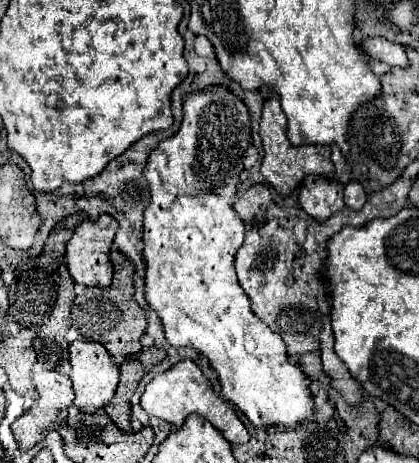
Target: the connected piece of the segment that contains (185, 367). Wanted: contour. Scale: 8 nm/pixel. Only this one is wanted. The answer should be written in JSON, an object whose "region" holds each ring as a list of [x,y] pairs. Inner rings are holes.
{"region":[[[184,360],[184,362],[178,362],[176,366],[172,366],[170,370],[158,374],[148,386],[146,386],[146,392],[142,394],[142,400],[140,400],[140,406],[156,416],[156,418],[162,418],[170,424],[174,424],[176,428],[184,424],[186,416],[188,414],[200,414],[204,416],[206,420],[210,420],[220,432],[222,436],[230,442],[230,444],[246,444],[250,440],[250,434],[246,430],[246,426],[242,424],[242,420],[238,418],[236,410],[222,398],[218,396],[214,390],[212,390],[212,384],[208,382],[208,378],[202,374],[202,370],[192,362],[192,360]]]}

